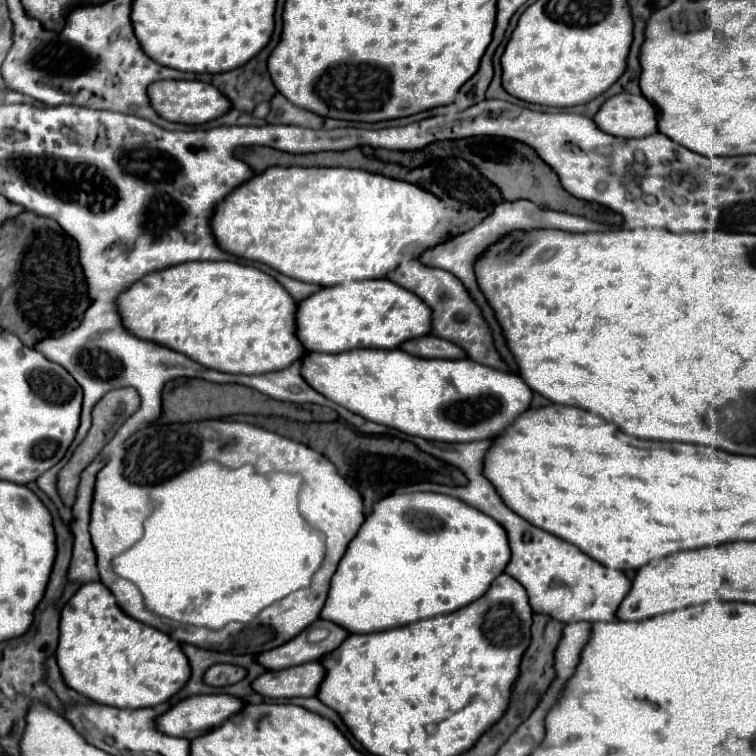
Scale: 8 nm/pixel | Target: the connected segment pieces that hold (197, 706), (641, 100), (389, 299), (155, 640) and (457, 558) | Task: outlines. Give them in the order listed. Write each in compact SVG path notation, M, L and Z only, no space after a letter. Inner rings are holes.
M195 695L183 699L159 717L159 731L171 737L195 739L213 727L219 727L231 715L239 713L245 701L235 695Z
M619 93L603 103L603 107L593 117L597 127L615 137L649 137L657 133L657 113L655 107L643 95Z
M369 279L349 285L325 287L297 307L297 331L307 351L343 353L359 347L397 349L409 339L431 333L433 311L415 293L391 279Z
M101 581L85 583L65 603L59 629L57 663L61 675L71 689L95 703L119 709L155 707L179 693L191 677L181 645L123 613L113 593Z
M439 493L389 495L375 503L373 513L365 519L359 533L349 543L349 549L331 579L329 597L321 611L321 617L339 623L347 631L353 629L349 633L375 633L403 627L419 619L451 613L483 597L495 577L505 571L509 559L511 549L503 527L499 527L495 519L483 515L479 509ZM411 513L427 515L423 515L425 519L415 519L417 515Z

